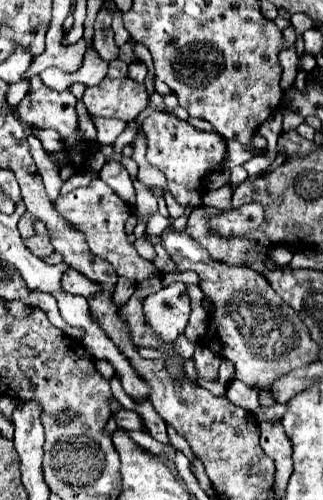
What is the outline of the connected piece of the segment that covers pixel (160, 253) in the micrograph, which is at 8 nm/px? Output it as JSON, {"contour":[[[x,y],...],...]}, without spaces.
{"contour":[[[151,237],[151,243],[154,244],[154,249],[156,253],[156,257],[152,261],[155,267],[162,273],[176,271],[176,264],[174,263],[174,261],[172,261],[172,259],[170,259],[168,253],[166,253],[165,249],[159,244],[160,237]]]}

